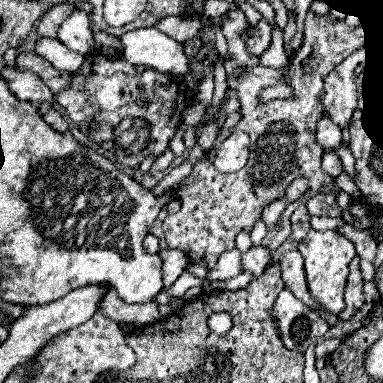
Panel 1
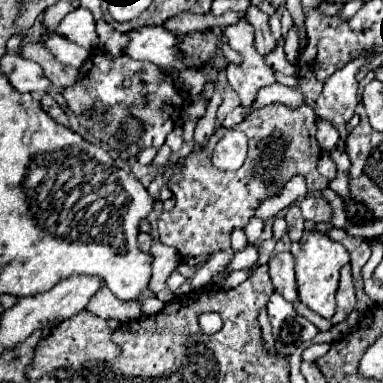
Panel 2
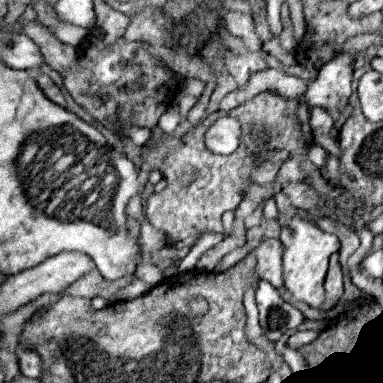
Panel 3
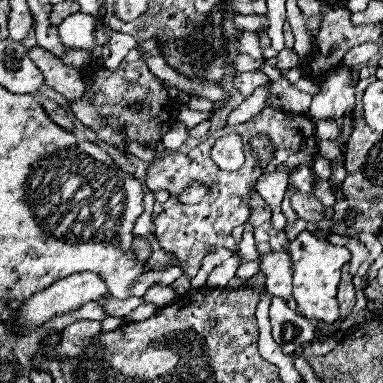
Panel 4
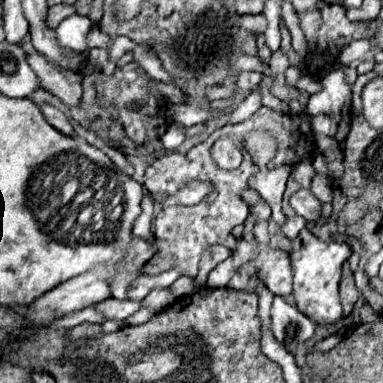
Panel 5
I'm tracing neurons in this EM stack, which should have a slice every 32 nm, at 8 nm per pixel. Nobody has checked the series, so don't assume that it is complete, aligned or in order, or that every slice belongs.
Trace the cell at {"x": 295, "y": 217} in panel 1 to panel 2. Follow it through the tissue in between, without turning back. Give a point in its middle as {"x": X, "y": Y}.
{"x": 295, "y": 221}

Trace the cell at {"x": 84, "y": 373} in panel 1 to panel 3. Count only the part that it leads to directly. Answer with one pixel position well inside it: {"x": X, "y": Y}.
{"x": 69, "y": 315}

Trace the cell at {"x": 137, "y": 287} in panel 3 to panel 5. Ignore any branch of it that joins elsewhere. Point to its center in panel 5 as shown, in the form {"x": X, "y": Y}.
{"x": 143, "y": 315}

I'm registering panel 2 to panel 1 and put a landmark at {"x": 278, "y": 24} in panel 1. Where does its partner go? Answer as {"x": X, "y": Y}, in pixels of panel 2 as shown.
{"x": 281, "y": 26}

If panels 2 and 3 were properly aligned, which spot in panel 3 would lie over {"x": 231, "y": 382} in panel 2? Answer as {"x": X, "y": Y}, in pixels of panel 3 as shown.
{"x": 216, "y": 366}

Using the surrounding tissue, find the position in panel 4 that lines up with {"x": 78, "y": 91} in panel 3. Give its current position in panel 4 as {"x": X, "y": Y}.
{"x": 83, "y": 112}

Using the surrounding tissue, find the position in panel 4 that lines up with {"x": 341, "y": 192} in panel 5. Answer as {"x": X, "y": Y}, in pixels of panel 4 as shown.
{"x": 341, "y": 195}

